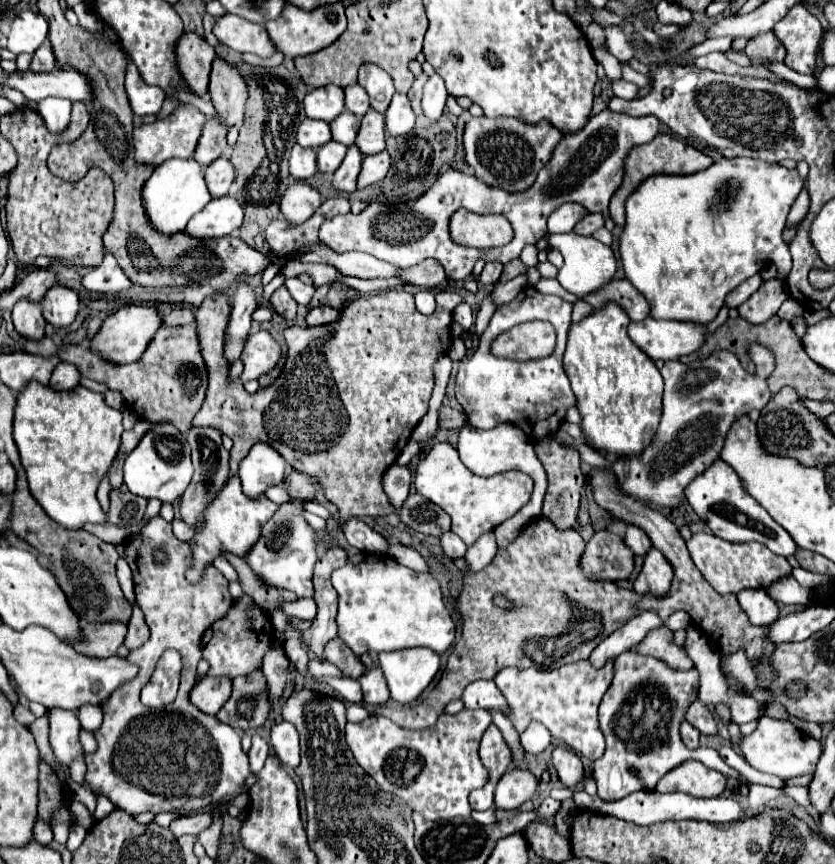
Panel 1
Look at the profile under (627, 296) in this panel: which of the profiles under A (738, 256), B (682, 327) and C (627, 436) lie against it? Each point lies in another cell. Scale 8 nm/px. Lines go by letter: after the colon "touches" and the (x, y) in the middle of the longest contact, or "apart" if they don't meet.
A: touches (641, 293)
B: touches (640, 320)
C: touches (618, 304)

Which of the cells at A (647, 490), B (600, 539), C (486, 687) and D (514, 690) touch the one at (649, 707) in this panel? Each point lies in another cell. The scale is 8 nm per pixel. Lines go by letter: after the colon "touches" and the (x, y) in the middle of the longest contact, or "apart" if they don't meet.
A: apart
B: apart
C: apart
D: touches (597, 713)

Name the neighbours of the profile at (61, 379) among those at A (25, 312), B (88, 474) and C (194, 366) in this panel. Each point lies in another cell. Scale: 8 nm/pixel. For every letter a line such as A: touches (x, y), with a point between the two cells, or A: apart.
A: apart
B: touches (62, 389)
C: touches (75, 365)

